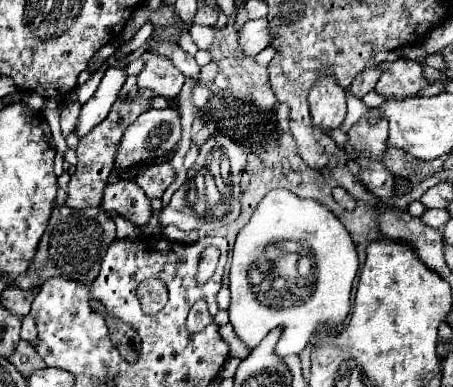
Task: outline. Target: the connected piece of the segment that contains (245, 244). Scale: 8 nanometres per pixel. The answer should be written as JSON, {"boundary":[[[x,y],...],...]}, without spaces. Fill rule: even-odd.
{"boundary":[[[273,189],[261,199],[251,221],[239,231],[233,247],[229,269],[229,323],[249,349],[255,349],[269,331],[281,329],[275,355],[287,357],[301,353],[317,331],[333,329],[345,321],[351,307],[349,297],[357,267],[359,261],[351,235],[327,207],[313,199],[301,199],[287,189]],[[281,241],[297,241],[305,247],[311,247],[311,283],[287,283],[285,287],[277,289],[277,285],[271,285],[271,281],[253,281],[251,271],[255,271],[257,261],[265,255],[267,245]]]}

